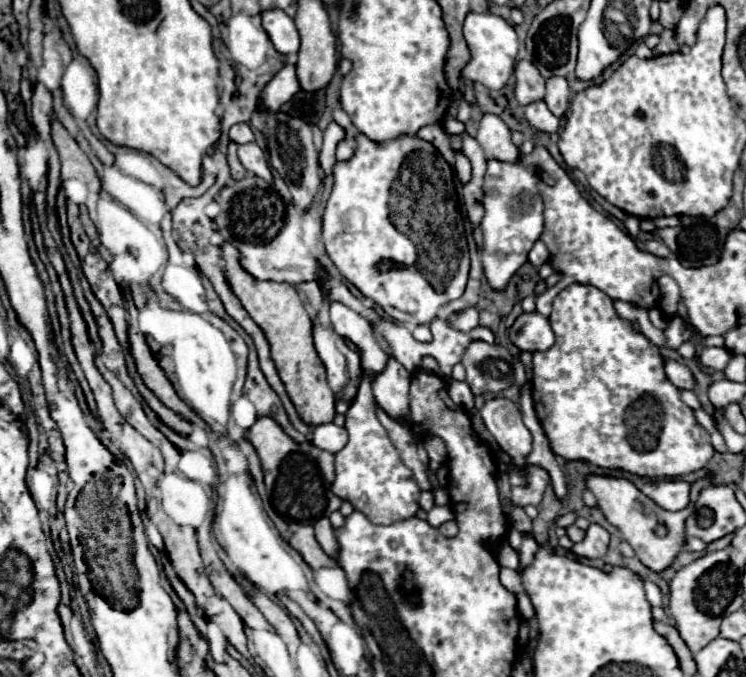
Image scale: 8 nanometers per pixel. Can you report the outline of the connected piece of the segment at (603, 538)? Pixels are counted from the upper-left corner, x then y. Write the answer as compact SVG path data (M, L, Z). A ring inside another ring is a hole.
M590 525L586 529L586 537L582 543L574 543L572 551L578 557L586 557L586 559L598 559L604 557L610 545L610 533L602 527L602 525Z

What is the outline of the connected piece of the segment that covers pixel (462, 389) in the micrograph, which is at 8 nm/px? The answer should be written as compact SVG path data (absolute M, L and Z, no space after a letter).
M450 381L448 383L448 393L450 393L450 397L452 397L452 401L458 405L458 407L462 407L464 411L472 411L474 409L474 393L472 393L472 389L468 387L468 383L464 383L464 381Z

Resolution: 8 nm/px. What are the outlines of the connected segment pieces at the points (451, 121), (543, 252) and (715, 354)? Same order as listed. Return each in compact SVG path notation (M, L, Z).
M446 115L442 125L444 125L444 131L450 135L460 135L464 131L464 123L460 123L454 115Z
M536 241L530 255L528 255L528 261L532 267L542 267L546 261L548 261L548 249L542 241Z
M712 347L712 349L704 349L698 359L700 359L700 363L702 363L704 367L712 367L712 369L716 369L716 371L724 371L724 367L726 367L726 363L728 363L728 359L730 359L730 353L728 353L724 347L722 347L722 349Z

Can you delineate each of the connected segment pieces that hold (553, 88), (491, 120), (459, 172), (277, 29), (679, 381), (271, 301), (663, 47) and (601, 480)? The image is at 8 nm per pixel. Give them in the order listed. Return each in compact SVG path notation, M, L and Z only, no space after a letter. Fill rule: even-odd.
M564 77L546 79L546 97L544 97L544 101L556 117L562 117L566 113L568 99L570 99L570 89L568 89L568 83L566 83Z
M484 115L478 127L478 143L484 149L486 159L518 161L520 151L510 141L510 129L496 115Z
M456 151L455 153L455 170L456 178L460 179L461 183L468 183L472 179L470 161L468 161L468 157L462 151Z
M280 9L264 11L262 25L264 25L268 37L272 39L276 51L280 51L284 55L296 55L296 51L300 49L300 35L298 35L294 21L284 11L280 11Z
M664 361L664 371L666 377L678 387L678 389L692 389L694 387L694 379L690 369L684 363L678 361Z
M232 243L222 245L222 257L226 261L226 277L230 281L232 291L238 295L250 317L266 333L280 379L284 381L286 391L292 403L296 405L296 411L300 413L302 421L312 427L332 423L336 417L334 393L328 387L324 363L320 363L320 357L316 355L312 339L312 317L308 315L298 289L290 283L252 279L252 275L248 275L248 271L240 267L240 253L236 251L236 247L232 247Z
M664 29L664 31L660 33L660 43L658 43L652 51L654 51L654 55L664 55L679 51L679 46L676 42L674 31Z
M588 475L586 487L596 495L598 507L604 517L622 531L624 539L636 551L636 557L652 571L666 569L674 557L684 551L684 521L694 511L694 507L686 507L682 511L662 511L652 499L648 499L634 483L622 477L606 477L606 475Z

